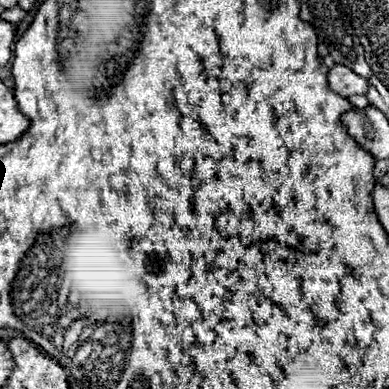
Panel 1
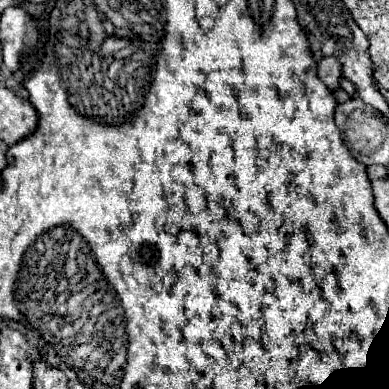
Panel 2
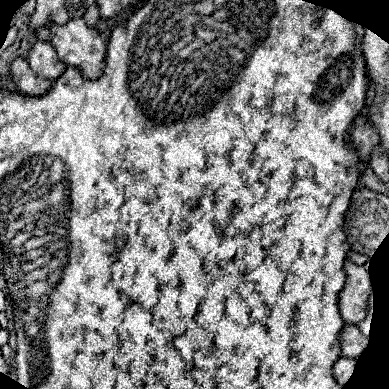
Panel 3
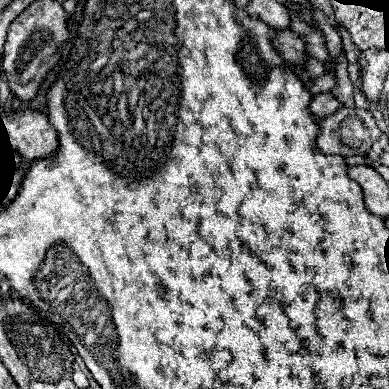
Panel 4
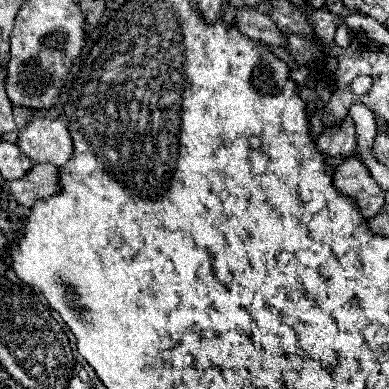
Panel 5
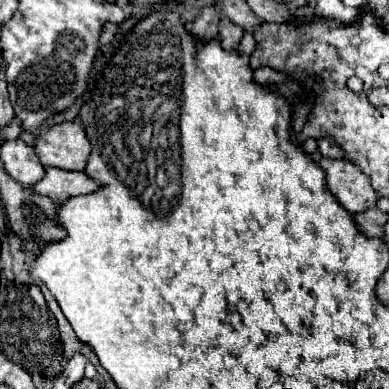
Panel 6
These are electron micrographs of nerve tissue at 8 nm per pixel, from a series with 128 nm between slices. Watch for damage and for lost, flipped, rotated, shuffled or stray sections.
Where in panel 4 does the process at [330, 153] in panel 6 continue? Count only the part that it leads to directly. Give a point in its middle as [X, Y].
[331, 143]

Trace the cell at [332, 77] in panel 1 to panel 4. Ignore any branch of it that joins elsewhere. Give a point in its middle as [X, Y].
[291, 46]

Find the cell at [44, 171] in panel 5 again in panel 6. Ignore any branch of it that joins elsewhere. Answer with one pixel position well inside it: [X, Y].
[61, 185]

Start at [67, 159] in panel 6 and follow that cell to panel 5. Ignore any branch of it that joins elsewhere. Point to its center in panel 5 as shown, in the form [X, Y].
[49, 142]

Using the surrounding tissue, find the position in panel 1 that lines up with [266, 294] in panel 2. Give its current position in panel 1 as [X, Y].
[264, 294]

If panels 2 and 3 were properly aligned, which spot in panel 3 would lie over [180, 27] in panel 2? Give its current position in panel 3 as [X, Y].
[268, 44]

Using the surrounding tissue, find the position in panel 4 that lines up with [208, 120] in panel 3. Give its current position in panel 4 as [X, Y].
[171, 130]

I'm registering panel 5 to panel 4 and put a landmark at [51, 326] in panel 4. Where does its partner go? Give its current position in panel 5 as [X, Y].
[52, 329]

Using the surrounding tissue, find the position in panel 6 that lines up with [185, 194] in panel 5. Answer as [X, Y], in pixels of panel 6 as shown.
[185, 194]

